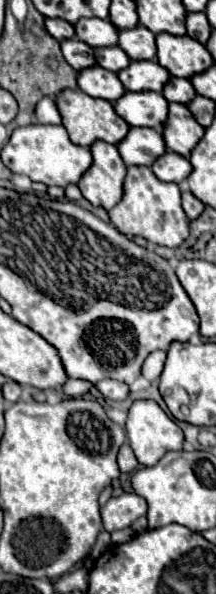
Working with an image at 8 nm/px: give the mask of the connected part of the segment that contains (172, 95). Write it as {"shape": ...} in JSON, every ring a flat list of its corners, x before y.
{"shape":[[171,77,171,79,165,83,165,89,161,91,161,95,163,95,167,101,187,105,187,103,195,97,195,89,193,89,193,85,189,83,189,79]]}

